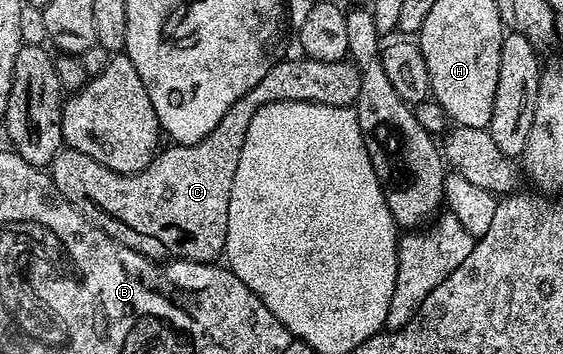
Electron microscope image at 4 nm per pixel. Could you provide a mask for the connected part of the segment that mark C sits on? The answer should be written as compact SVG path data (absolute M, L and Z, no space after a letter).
M298 58L299 60L283 60L272 63L271 69L265 74L265 78L261 78L261 82L257 82L257 86L253 86L251 92L246 92L237 102L233 102L233 106L221 118L219 125L207 135L203 140L199 140L195 144L175 144L171 148L164 147L162 150L156 151L151 157L146 168L142 168L139 172L124 174L114 172L107 165L97 162L93 158L89 158L89 154L81 154L76 148L68 148L66 146L60 148L58 154L51 159L49 165L49 177L57 186L57 190L65 199L70 202L81 215L92 224L94 228L99 228L108 236L113 238L119 244L125 245L129 250L133 250L135 255L140 258L148 256L151 262L166 262L172 260L188 260L191 263L201 263L210 265L212 262L218 261L224 255L227 247L227 223L229 222L229 198L231 197L231 187L233 186L233 174L237 174L237 162L241 158L241 146L243 145L243 135L245 130L249 128L249 122L253 118L253 114L263 104L271 104L274 100L304 100L305 102L313 102L314 104L325 104L327 106L341 106L349 108L354 105L355 99L358 97L358 90L361 88L361 72L358 65L352 63L350 59L346 60L312 60L310 58Z

